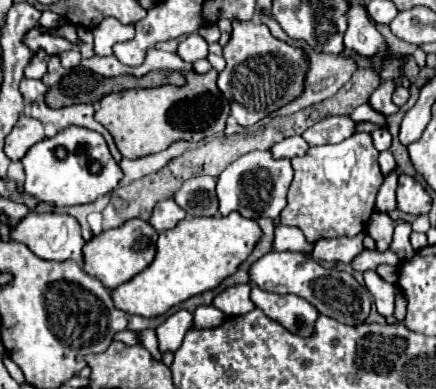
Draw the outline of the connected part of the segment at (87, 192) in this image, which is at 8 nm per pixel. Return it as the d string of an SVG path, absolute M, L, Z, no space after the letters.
M69 126L53 138L43 138L43 142L37 142L27 150L21 164L25 170L25 192L51 206L93 202L97 196L113 192L123 178L103 136L81 126Z

